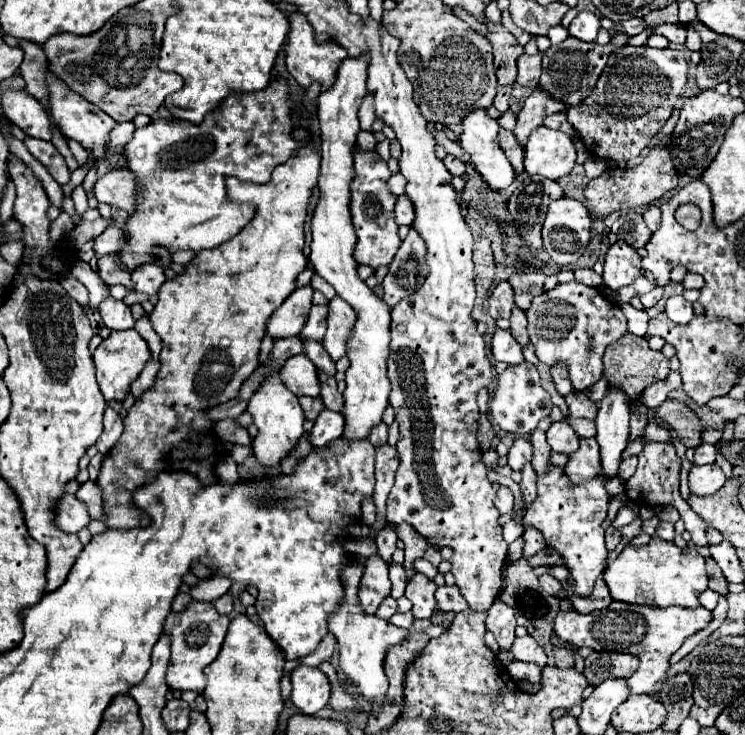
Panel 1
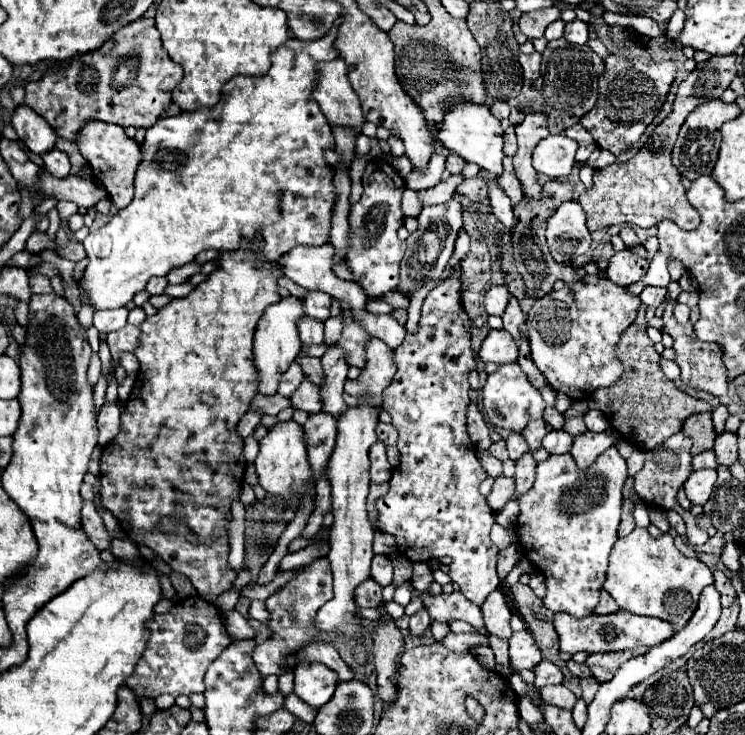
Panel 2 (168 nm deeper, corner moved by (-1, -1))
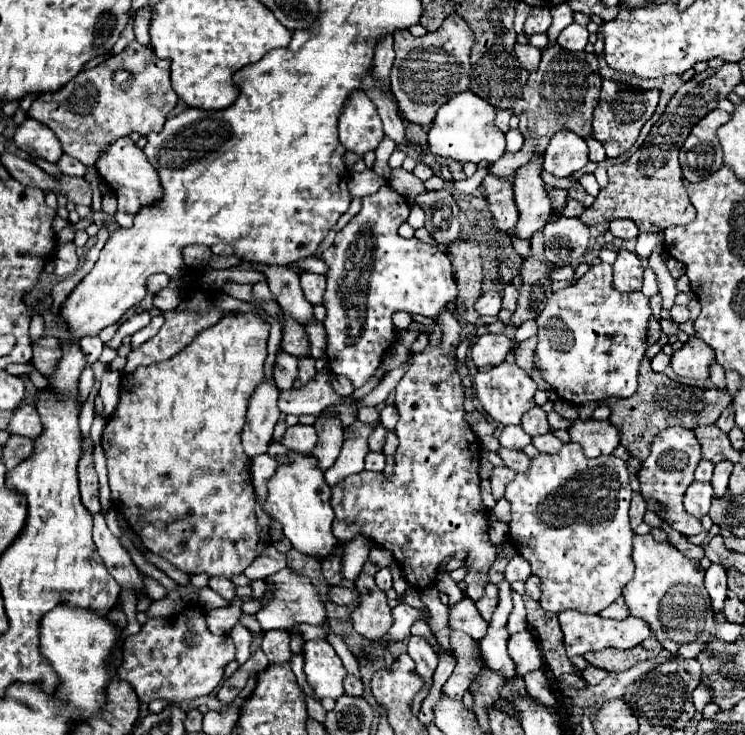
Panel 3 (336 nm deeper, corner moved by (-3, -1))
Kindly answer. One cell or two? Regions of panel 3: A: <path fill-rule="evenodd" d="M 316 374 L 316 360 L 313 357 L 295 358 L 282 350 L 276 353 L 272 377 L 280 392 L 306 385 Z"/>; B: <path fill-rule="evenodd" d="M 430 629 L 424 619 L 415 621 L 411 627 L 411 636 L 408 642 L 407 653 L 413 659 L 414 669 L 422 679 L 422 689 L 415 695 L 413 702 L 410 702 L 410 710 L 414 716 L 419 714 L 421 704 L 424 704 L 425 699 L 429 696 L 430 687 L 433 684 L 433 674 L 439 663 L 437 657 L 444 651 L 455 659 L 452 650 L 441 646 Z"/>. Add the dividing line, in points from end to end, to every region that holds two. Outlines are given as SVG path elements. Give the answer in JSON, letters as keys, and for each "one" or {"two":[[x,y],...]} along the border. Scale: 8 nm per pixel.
{"A":{"two":[[298,358],[297,373],[293,381],[294,387]]},"B":{"two":[[411,636],[419,635],[422,637],[437,656]]}}

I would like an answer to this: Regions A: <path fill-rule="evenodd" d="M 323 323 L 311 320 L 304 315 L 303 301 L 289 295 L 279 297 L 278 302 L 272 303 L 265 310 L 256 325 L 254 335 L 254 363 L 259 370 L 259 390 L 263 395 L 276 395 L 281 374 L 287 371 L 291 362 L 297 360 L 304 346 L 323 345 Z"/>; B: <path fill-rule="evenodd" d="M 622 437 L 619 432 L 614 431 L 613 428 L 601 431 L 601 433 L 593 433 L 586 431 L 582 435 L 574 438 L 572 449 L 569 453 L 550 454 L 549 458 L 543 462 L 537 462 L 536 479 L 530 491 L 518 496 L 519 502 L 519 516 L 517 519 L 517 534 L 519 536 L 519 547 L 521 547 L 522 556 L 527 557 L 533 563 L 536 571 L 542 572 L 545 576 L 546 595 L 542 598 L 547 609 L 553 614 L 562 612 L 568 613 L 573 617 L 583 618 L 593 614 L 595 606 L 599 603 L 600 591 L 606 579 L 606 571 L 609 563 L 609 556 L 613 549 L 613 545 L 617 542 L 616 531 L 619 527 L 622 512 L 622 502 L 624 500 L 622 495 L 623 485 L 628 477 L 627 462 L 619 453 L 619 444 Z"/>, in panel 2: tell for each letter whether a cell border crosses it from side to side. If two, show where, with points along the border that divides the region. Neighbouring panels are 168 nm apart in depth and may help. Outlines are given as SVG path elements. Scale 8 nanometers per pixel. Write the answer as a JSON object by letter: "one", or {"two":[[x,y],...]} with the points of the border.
{"A":{"two":[[304,315],[297,324],[299,339],[303,346]]},"B":{"two":[[607,431],[613,437],[612,442],[589,468],[580,469],[575,464],[570,452]]}}

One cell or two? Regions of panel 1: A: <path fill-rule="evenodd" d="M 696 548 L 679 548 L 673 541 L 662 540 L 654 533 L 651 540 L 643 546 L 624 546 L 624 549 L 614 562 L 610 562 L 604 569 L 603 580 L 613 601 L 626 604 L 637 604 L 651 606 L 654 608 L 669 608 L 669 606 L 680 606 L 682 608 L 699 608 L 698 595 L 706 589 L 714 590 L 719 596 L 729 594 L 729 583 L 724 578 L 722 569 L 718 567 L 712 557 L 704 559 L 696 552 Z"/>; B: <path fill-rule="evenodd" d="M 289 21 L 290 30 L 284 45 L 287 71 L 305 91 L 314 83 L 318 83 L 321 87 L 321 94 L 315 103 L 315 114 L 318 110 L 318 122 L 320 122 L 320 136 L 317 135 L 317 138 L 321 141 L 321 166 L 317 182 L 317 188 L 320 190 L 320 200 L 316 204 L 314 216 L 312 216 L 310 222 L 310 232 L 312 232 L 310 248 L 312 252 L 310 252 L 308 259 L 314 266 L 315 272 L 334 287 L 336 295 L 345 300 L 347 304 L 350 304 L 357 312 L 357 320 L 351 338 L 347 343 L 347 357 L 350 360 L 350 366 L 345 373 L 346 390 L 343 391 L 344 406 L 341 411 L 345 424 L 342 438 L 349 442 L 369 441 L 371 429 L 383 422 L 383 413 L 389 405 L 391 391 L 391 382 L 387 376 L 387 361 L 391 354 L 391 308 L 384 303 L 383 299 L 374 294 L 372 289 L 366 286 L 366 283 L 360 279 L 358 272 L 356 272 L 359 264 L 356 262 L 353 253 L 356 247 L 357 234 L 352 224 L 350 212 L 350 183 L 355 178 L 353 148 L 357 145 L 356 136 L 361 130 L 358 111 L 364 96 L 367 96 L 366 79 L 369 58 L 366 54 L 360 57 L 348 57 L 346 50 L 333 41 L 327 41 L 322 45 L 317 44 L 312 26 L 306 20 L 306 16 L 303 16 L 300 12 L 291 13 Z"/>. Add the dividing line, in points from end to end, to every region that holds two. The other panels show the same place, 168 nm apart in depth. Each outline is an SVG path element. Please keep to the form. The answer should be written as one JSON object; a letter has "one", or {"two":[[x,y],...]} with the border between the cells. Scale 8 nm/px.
{"A":{"two":[[705,559],[704,568],[709,588]]},"B":{"two":[[347,56],[338,65],[334,81],[321,93]]}}

